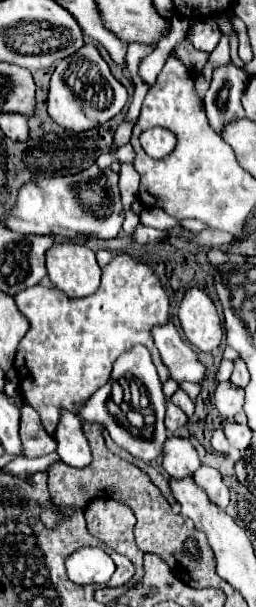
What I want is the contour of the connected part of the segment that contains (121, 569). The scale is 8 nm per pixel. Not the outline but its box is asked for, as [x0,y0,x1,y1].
[106,549,135,587]

